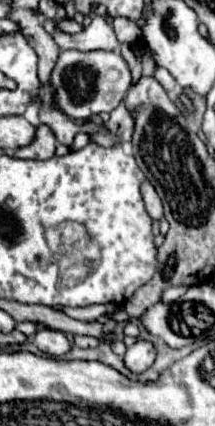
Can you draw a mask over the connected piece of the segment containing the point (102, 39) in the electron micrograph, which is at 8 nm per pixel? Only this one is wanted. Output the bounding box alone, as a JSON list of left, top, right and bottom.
[45,16,121,52]

